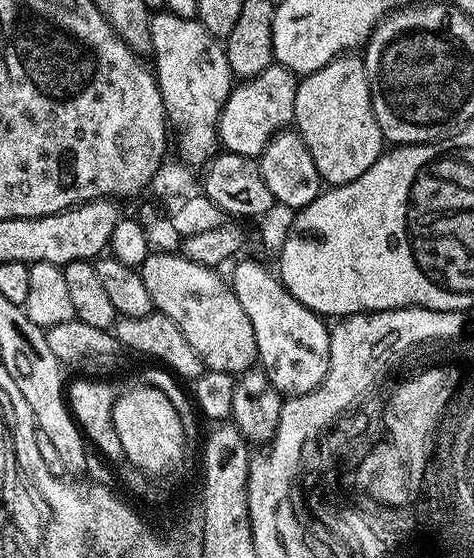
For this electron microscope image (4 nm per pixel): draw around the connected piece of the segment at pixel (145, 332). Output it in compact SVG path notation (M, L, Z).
M79 259L73 263L63 264L62 270L66 277L66 289L70 293L70 302L74 304L74 313L76 318L80 319L86 325L95 327L111 328L112 322L116 321L114 334L121 344L132 350L137 351L140 355L149 355L157 364L163 365L172 375L179 377L181 380L189 379L195 381L204 374L206 368L204 360L190 345L186 339L179 323L170 321L170 317L159 313L143 315L137 319L118 318L114 304L110 302L110 297L106 289L102 286L102 277L98 277L95 266L89 260Z

